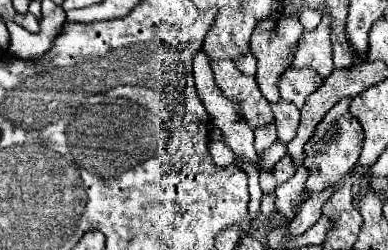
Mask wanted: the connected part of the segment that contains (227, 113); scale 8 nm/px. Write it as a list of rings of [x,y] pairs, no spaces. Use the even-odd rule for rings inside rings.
[[[197,53],[193,57],[193,69],[195,69],[195,85],[197,93],[201,95],[203,107],[211,115],[213,125],[221,131],[225,145],[235,153],[235,157],[249,161],[257,167],[257,153],[253,149],[253,131],[249,131],[245,123],[241,123],[237,109],[231,101],[225,101],[223,93],[219,93],[219,87],[215,85],[213,71],[209,67],[209,57],[205,53]]]

